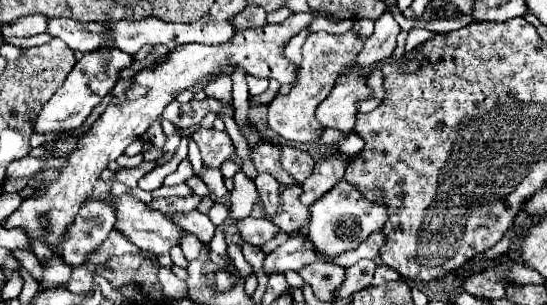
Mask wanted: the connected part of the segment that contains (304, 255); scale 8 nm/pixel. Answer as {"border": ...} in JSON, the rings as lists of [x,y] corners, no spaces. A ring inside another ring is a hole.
{"border":[[[289,237],[283,245],[273,249],[271,253],[267,253],[265,263],[263,263],[263,271],[267,275],[271,275],[271,273],[285,273],[289,269],[299,271],[303,265],[307,265],[311,261],[317,261],[317,259],[323,261],[323,257],[317,255],[317,251],[309,243],[309,239]]]}

